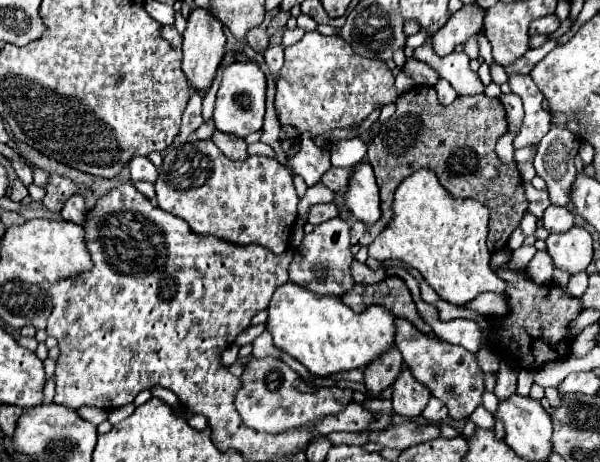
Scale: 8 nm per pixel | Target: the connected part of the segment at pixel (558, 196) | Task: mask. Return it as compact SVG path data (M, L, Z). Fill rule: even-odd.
M550 127L544 139L538 143L538 153L534 157L534 167L548 185L548 195L552 205L566 205L570 183L574 183L576 167L574 157L578 153L580 141L562 127Z

